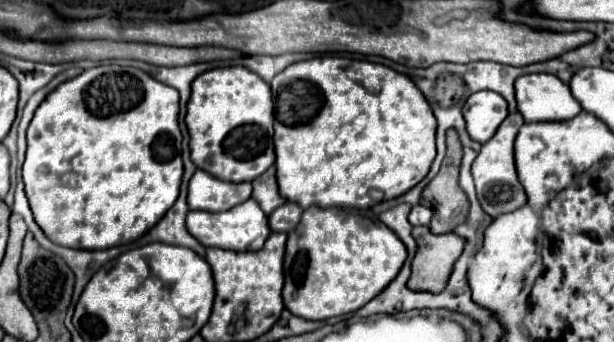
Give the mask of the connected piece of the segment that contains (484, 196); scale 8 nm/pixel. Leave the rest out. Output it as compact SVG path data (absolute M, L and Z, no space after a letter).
M509 113L507 119L503 121L503 125L499 125L497 133L487 143L483 143L477 159L473 161L473 179L475 179L479 203L481 203L483 211L489 213L493 219L503 215L503 213L511 213L511 211L523 207L525 201L527 201L525 189L519 183L515 161L513 161L515 159L513 157L513 153L515 153L513 143L515 143L515 137L517 137L519 129L523 127L523 123L525 121L519 113Z

